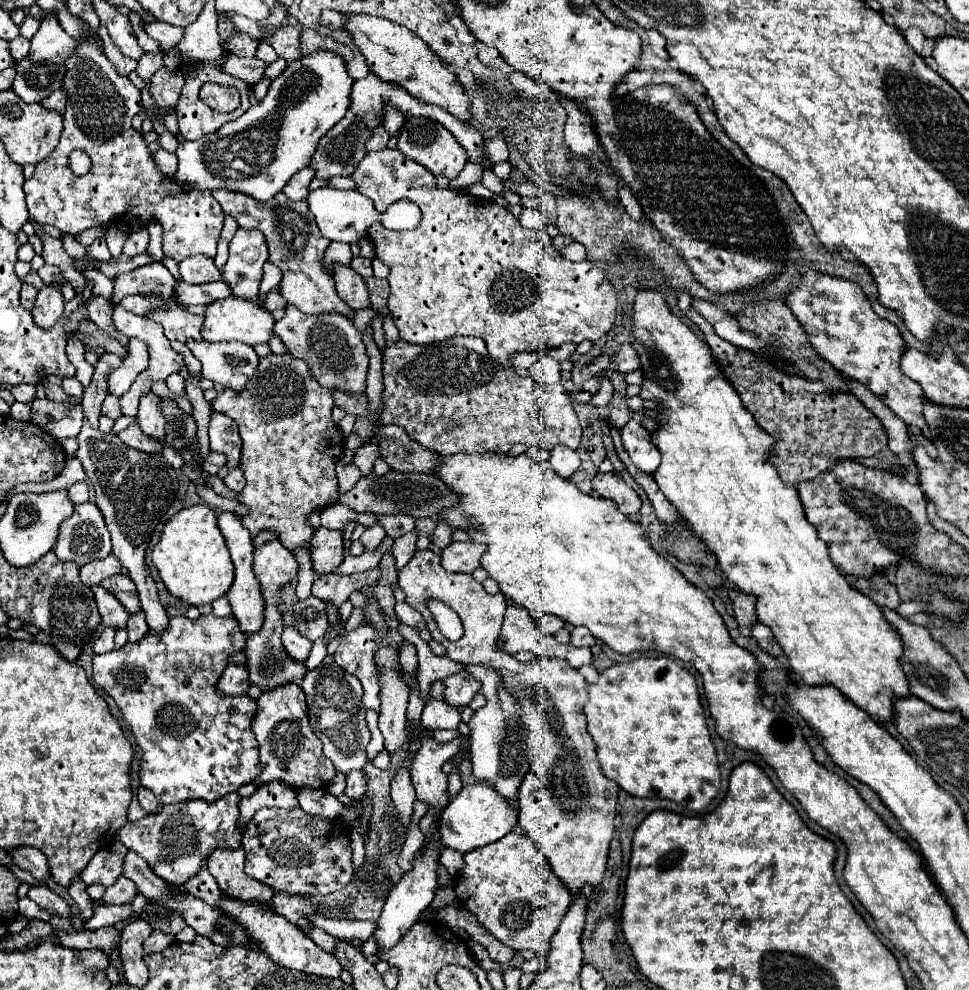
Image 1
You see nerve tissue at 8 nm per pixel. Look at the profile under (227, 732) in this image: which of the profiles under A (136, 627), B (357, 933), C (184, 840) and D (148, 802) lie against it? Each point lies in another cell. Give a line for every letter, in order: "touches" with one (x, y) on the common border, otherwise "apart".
A: touches (138, 640)
B: apart
C: touches (200, 799)
D: touches (152, 793)

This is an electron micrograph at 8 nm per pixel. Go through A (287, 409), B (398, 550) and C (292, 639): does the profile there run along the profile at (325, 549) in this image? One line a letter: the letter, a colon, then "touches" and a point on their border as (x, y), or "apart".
A: touches (310, 539)
B: apart
C: apart

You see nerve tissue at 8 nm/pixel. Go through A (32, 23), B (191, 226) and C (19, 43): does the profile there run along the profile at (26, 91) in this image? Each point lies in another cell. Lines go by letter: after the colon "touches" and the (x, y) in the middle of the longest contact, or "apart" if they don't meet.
A: touches (36, 30)
B: touches (65, 63)
C: touches (28, 53)

